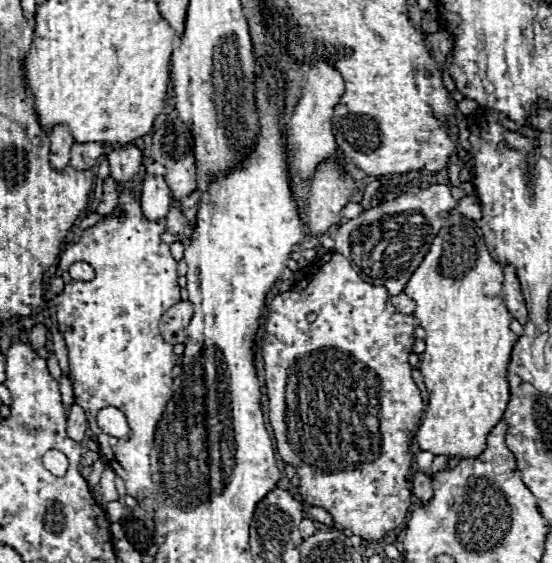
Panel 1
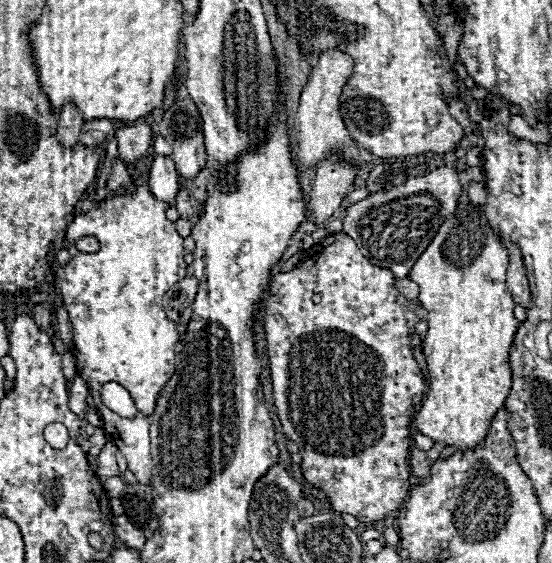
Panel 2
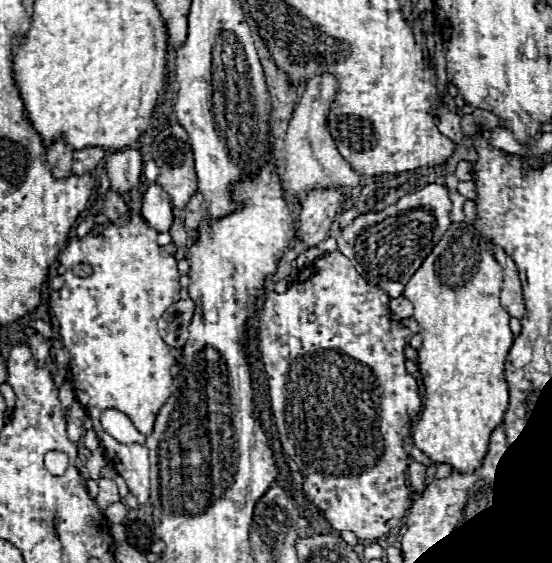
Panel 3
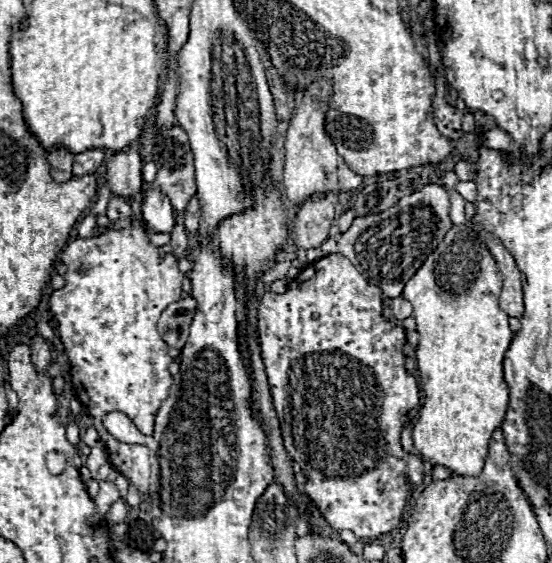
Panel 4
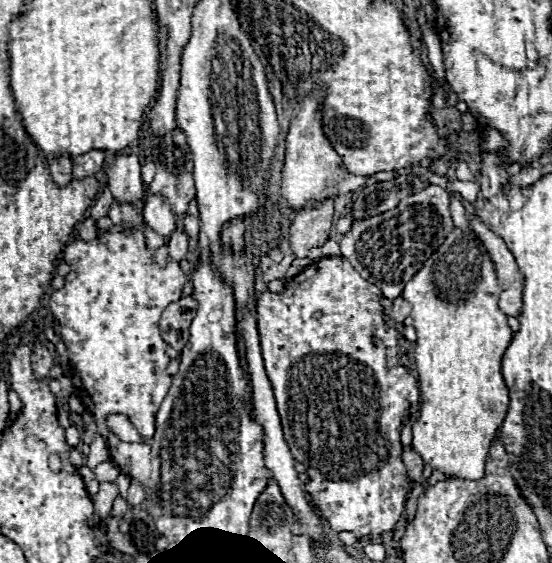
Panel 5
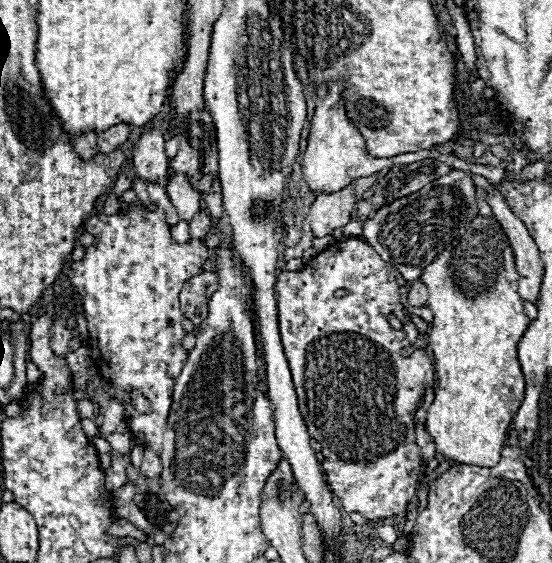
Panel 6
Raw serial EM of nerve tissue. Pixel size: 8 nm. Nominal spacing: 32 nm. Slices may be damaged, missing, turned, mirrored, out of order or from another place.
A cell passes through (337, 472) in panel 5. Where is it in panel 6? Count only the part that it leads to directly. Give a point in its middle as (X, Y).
(359, 397)

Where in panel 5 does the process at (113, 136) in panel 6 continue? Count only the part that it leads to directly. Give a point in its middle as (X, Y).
(91, 164)

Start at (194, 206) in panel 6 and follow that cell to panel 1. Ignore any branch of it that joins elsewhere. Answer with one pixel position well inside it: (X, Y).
(156, 200)

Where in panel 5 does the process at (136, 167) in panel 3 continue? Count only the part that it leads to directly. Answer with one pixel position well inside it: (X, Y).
(126, 181)

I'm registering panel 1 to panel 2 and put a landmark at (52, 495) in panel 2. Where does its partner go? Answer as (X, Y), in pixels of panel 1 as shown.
(53, 522)

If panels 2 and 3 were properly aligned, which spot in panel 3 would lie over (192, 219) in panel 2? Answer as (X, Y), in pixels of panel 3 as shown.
(185, 242)

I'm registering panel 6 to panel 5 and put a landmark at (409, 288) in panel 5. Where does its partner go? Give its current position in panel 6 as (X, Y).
(429, 271)

